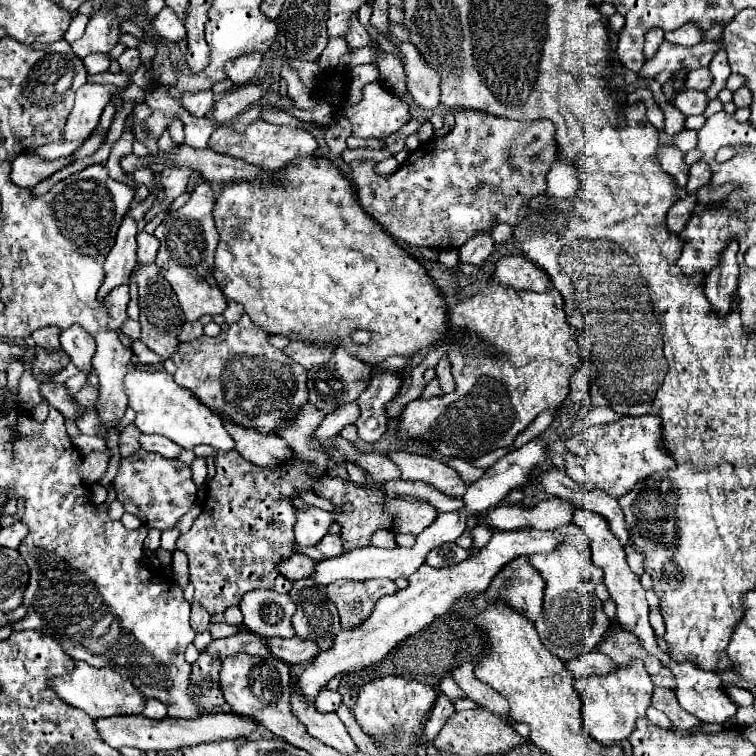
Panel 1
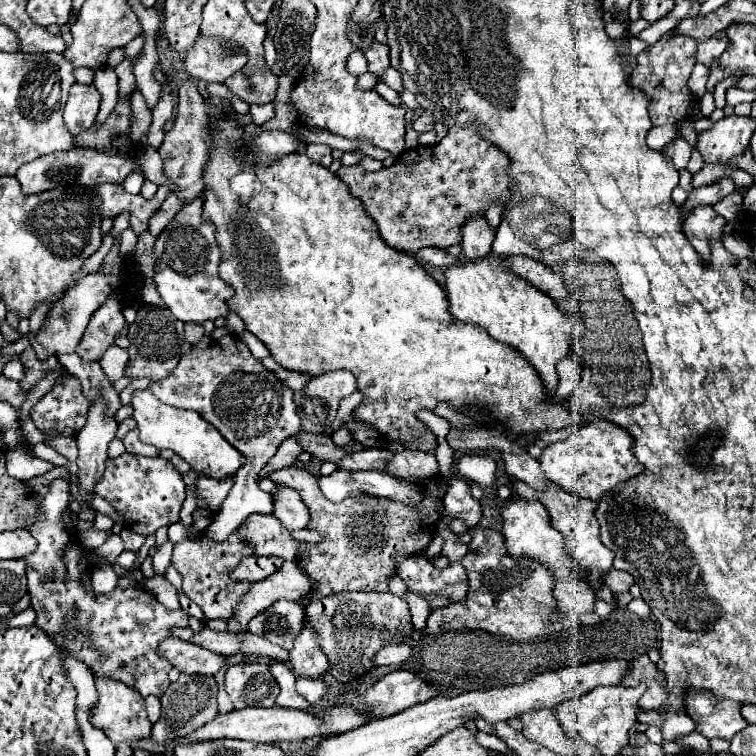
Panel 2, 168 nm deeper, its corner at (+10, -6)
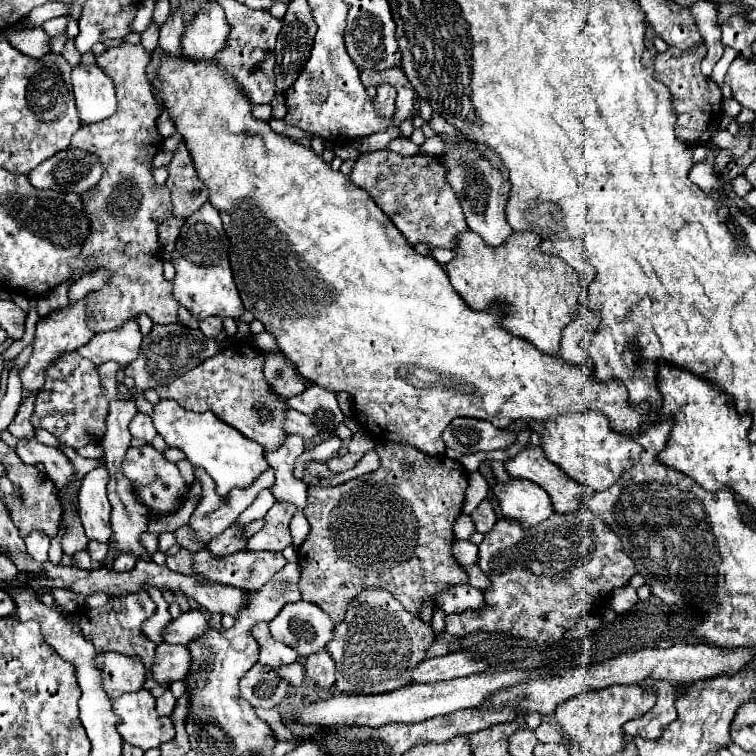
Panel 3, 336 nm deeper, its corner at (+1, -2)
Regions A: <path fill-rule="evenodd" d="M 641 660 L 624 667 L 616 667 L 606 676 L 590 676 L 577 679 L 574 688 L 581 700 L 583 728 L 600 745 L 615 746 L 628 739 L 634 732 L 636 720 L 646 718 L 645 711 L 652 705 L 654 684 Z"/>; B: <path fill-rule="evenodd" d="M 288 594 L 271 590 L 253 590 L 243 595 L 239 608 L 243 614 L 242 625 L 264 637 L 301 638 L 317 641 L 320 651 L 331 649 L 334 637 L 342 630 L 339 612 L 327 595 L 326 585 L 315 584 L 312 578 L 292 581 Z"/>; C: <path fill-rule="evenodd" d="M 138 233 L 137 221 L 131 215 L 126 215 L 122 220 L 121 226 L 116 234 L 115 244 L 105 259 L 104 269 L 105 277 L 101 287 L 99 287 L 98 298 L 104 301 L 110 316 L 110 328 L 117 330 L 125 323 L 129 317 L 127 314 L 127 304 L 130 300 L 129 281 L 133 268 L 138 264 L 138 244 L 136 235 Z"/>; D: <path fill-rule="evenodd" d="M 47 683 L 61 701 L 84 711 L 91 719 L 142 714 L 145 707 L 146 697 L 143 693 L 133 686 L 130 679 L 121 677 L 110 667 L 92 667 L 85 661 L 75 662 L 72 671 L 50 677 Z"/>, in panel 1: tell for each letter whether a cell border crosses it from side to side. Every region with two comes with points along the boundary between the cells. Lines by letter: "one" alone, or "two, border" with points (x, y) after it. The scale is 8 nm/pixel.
A: one
B: two, border (288, 594), (295, 606), (293, 616), (290, 619), (295, 635)
C: two, border (127, 284), (125, 282), (118, 284), (103, 300)
D: one

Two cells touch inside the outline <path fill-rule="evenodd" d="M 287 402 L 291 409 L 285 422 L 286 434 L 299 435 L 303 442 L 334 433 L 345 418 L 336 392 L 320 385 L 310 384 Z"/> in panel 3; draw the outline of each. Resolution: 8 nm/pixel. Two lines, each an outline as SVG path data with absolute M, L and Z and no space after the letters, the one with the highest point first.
M310 384L304 392L287 402L295 411L308 415L320 435L334 433L345 418L340 410L336 392L320 385Z
M290 409L287 414L287 422L285 422L286 434L299 435L303 442L310 441L320 435L318 428L312 422L312 419L308 415L299 413L294 409Z

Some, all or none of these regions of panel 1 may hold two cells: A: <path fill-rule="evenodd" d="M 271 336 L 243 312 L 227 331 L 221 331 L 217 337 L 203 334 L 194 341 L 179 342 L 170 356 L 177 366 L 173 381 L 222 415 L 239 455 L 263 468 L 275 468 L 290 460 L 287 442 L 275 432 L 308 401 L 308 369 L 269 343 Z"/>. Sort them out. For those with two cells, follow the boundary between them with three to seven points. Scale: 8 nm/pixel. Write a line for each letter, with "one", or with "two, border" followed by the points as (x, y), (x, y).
A: two, border (222, 415), (225, 415), (232, 422), (242, 427), (254, 428), (265, 434), (274, 434)

